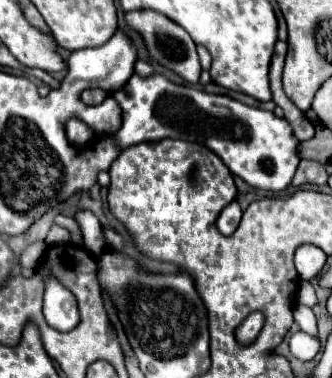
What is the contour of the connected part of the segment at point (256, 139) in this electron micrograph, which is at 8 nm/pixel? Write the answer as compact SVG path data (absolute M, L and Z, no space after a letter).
M133 74L127 80L127 84L113 94L113 98L119 102L119 106L123 110L123 124L117 132L111 134L111 138L115 140L119 150L129 148L137 142L149 142L149 140L161 140L161 138L179 138L179 140L197 142L197 144L207 146L211 152L215 152L223 160L223 164L231 170L231 174L243 178L253 188L281 192L291 184L291 180L295 176L297 164L301 160L299 140L295 138L289 122L285 118L277 118L273 112L245 106L245 104L241 104L229 96L205 94L197 88L177 86L159 74L153 74L147 78Z

